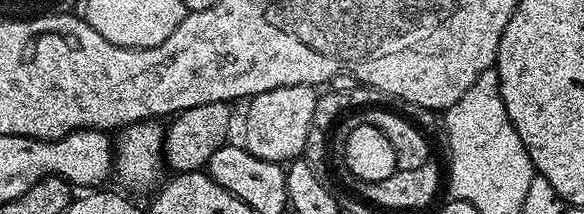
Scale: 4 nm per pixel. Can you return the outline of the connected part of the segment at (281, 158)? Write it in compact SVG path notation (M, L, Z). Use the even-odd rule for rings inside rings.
M286 85L250 98L242 144L250 153L257 155L257 159L290 163L302 158L319 99L320 94L313 85Z

